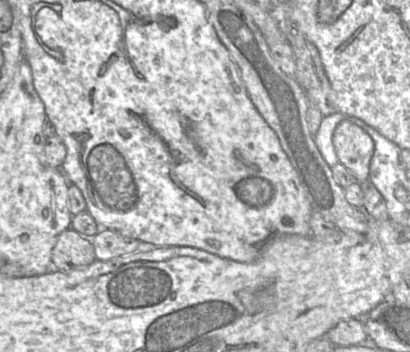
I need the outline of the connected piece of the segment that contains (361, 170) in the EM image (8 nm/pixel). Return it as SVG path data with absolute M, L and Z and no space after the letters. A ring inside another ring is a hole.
M343 120L336 126L332 140L339 162L355 177L356 182L369 180L370 161L374 153L371 137L361 127Z

